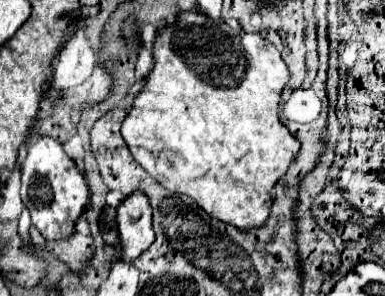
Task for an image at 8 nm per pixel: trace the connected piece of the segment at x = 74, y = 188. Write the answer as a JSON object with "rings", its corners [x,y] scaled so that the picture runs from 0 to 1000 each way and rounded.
{"rings":[[[96,463],[70,490],[70,530],[55,557],[60,618],[55,672],[81,713],[86,760],[106,780],[117,807],[179,801],[195,774],[200,733],[231,693],[231,632],[205,584],[195,544],[164,510],[158,483],[138,463]]]}

